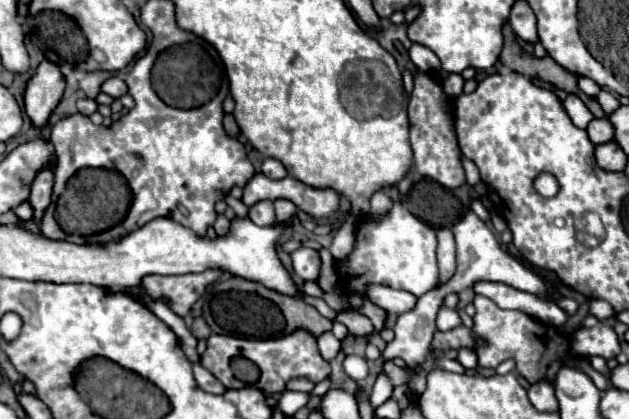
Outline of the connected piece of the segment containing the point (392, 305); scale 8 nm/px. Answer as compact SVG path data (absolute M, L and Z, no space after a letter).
M368 285L364 289L364 295L368 301L376 303L384 311L392 311L396 315L402 315L410 311L416 305L416 297L408 291L398 291L386 285Z

